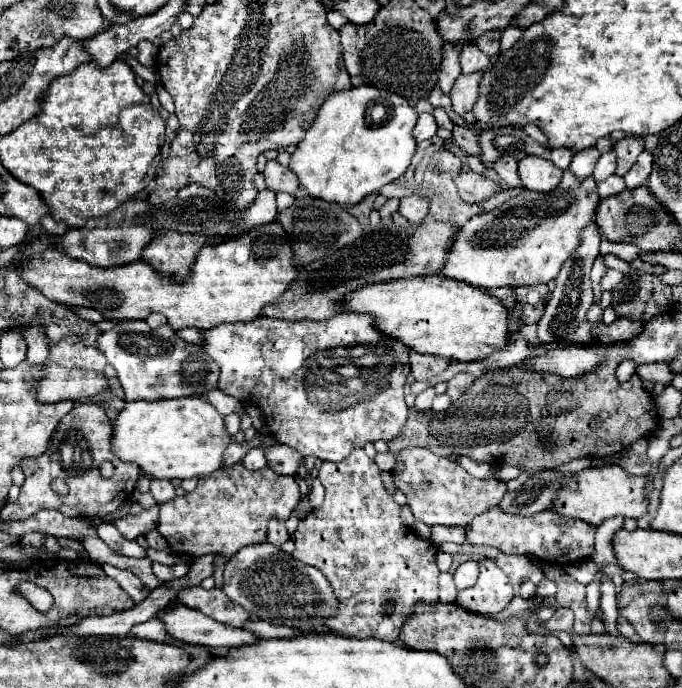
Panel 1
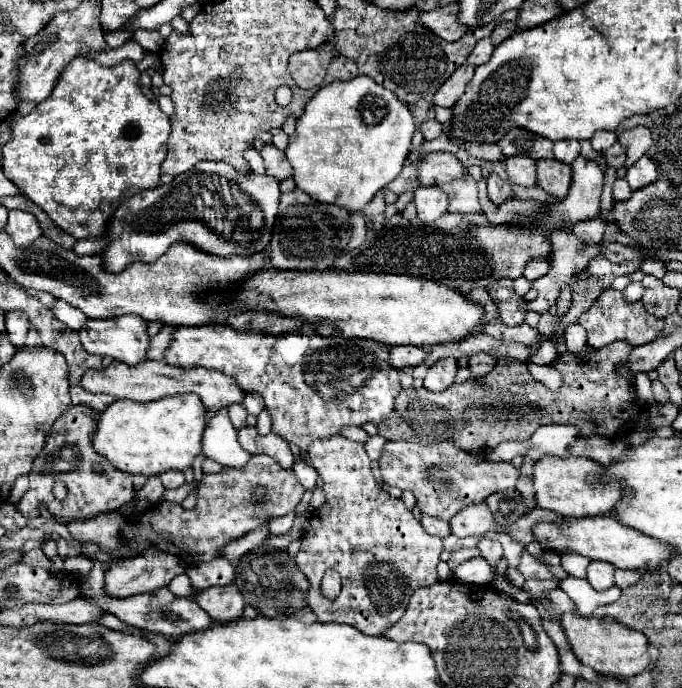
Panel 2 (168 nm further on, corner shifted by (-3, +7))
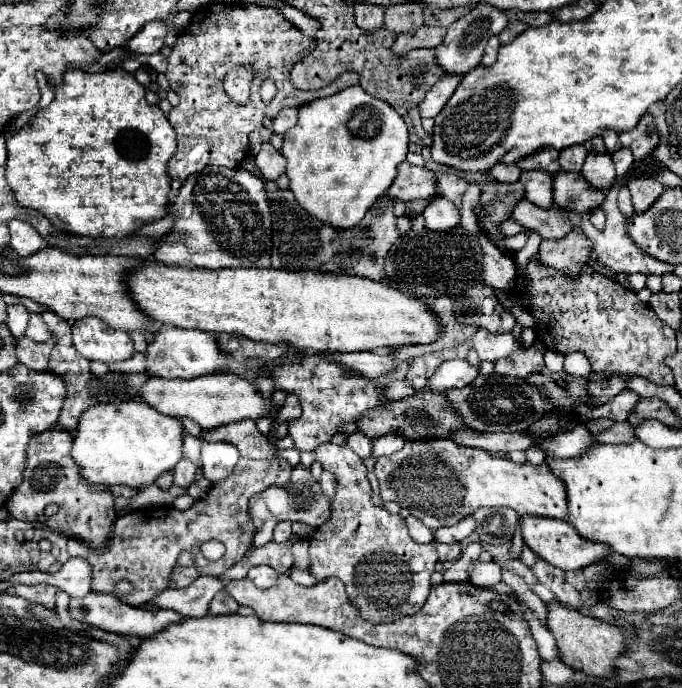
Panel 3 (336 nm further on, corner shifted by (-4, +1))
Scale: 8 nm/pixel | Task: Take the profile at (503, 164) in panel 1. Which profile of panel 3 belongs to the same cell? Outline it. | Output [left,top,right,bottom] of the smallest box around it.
[520,171,554,209]

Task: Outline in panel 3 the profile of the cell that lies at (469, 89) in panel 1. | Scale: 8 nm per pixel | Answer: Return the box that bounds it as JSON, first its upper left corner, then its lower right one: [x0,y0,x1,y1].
[418,75,462,117]

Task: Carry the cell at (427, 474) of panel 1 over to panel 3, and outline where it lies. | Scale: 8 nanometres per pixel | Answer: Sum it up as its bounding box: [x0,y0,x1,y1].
[374,439,568,529]

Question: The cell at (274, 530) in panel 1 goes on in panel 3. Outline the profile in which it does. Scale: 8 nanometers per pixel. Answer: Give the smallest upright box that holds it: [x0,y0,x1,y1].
[274,521,292,543]

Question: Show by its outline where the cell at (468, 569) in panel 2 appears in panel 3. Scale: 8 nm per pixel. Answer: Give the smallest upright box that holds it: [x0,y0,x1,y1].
[470,561,502,587]

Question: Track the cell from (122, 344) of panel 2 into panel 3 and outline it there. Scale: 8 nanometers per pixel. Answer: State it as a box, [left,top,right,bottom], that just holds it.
[72,319,134,363]

